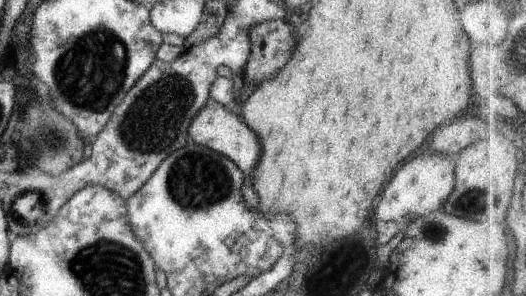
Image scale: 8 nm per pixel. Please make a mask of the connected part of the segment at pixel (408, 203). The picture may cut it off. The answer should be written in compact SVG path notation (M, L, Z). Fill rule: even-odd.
M420 154L408 160L390 180L388 188L382 192L380 204L376 208L376 216L386 222L396 222L400 226L408 226L420 216L426 216L444 209L446 200L452 194L455 184L454 159L442 154Z

